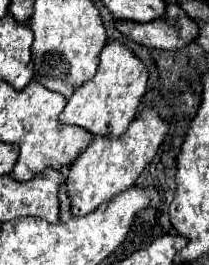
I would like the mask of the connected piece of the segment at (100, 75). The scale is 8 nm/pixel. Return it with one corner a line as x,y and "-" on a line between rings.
110,41
100,53
96,75
74,91
74,95
68,99
68,105
60,113
60,121
84,127
94,135
120,137
136,117
140,99
146,93
146,83
148,69
142,59
138,59
124,43

